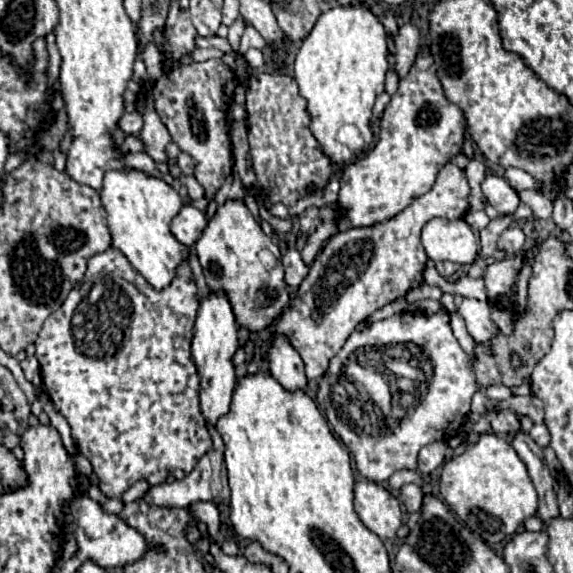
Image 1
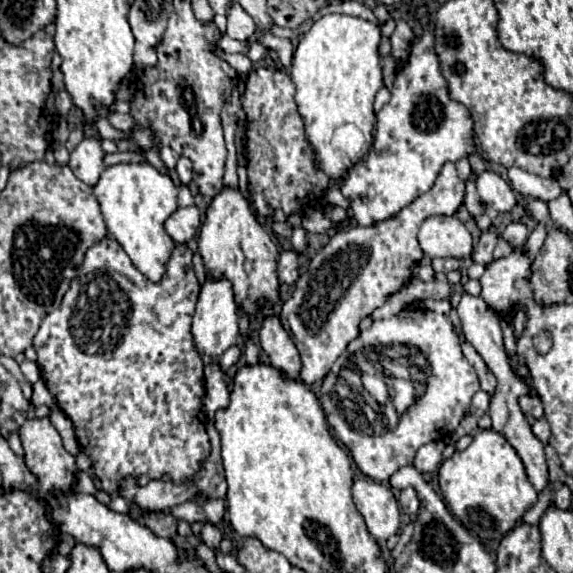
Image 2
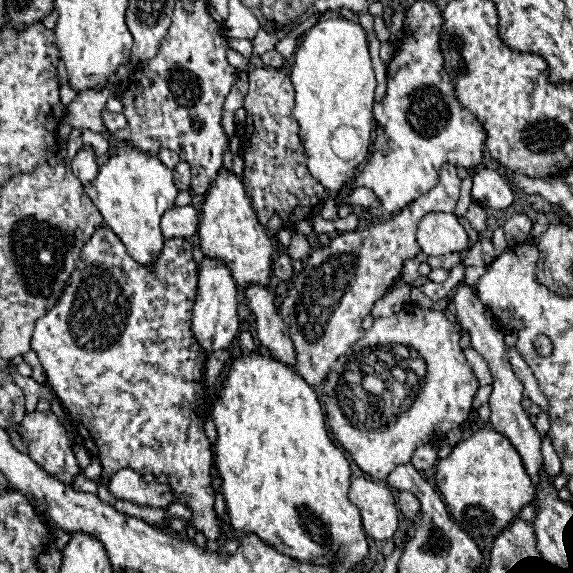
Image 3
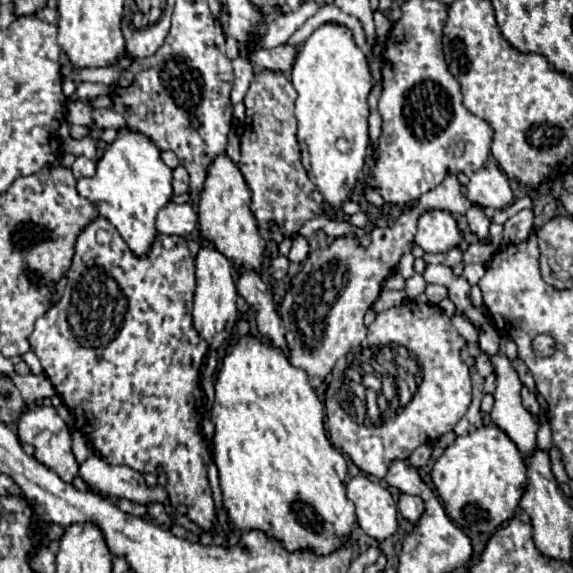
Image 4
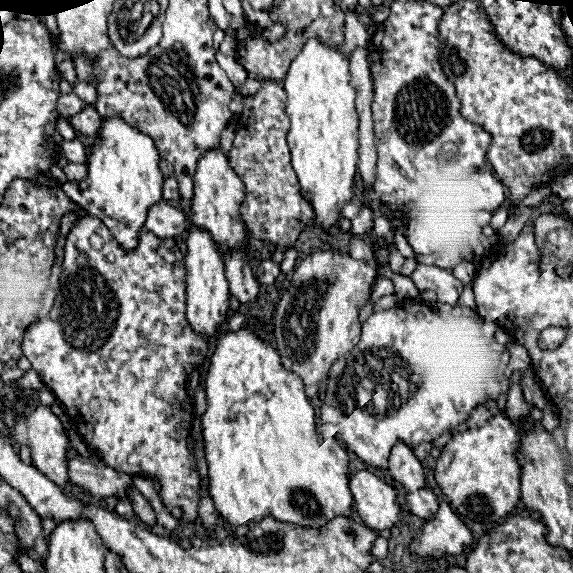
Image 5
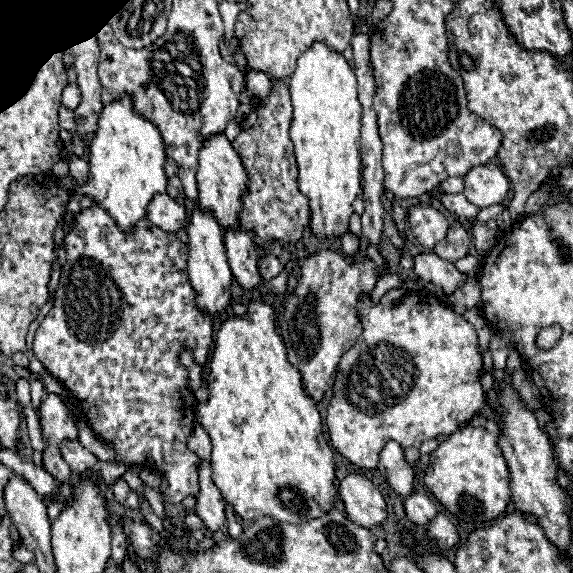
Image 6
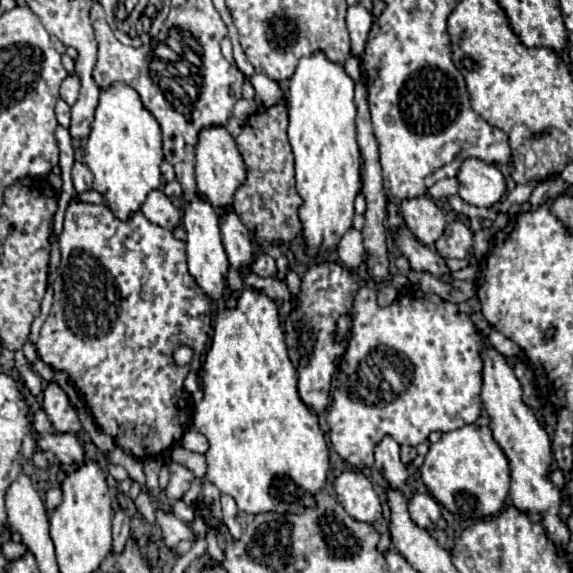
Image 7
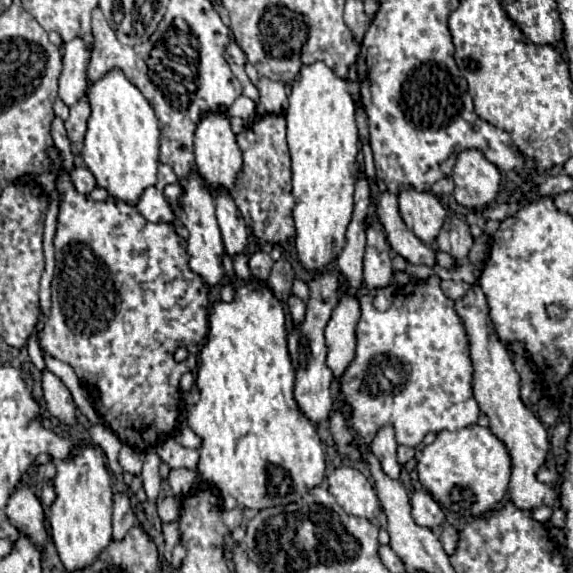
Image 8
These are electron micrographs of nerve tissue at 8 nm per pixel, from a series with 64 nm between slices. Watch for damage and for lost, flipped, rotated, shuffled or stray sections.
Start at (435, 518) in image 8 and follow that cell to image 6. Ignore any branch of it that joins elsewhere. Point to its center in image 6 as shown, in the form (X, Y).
(420, 509)

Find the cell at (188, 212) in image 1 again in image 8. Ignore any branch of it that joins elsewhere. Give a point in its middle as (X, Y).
(153, 206)

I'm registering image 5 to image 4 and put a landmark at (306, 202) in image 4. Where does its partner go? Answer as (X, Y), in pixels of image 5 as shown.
(300, 207)

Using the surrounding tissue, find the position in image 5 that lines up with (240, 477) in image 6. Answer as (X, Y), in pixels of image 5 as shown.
(234, 482)

